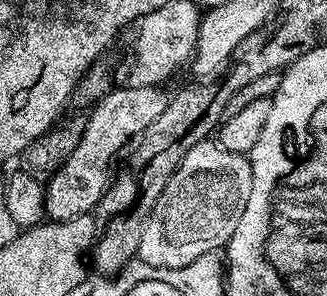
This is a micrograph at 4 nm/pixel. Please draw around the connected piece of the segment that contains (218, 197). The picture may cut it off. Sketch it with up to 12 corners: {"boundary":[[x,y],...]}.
{"boundary":[[190,147],[146,219],[139,260],[181,269],[223,250],[252,162]]}

